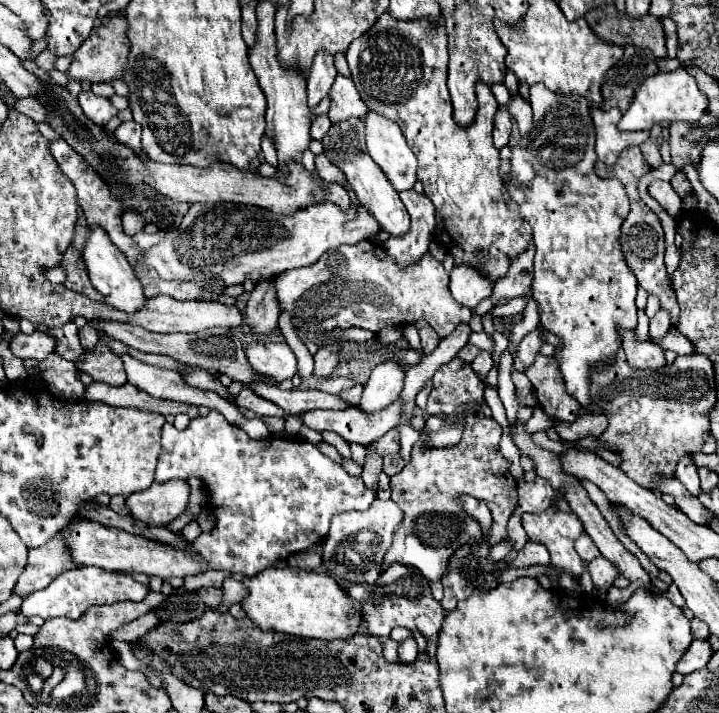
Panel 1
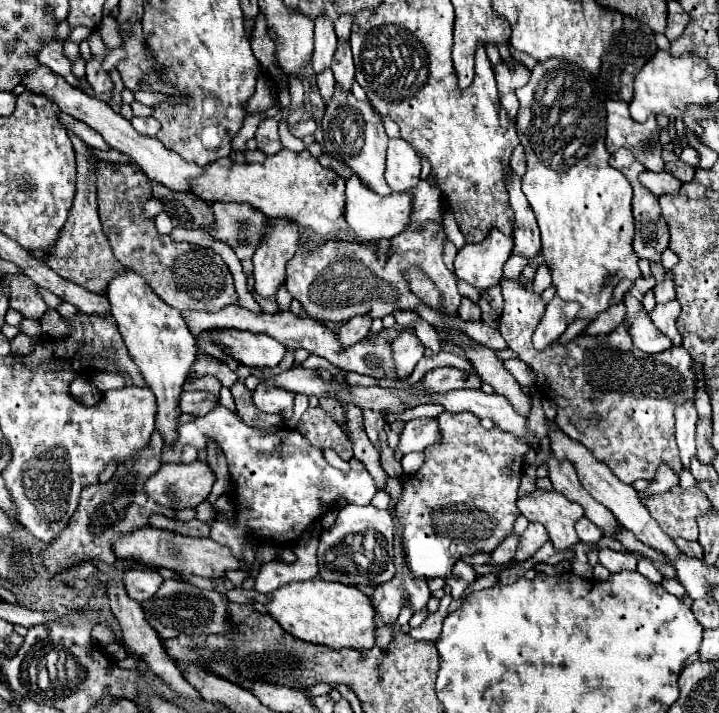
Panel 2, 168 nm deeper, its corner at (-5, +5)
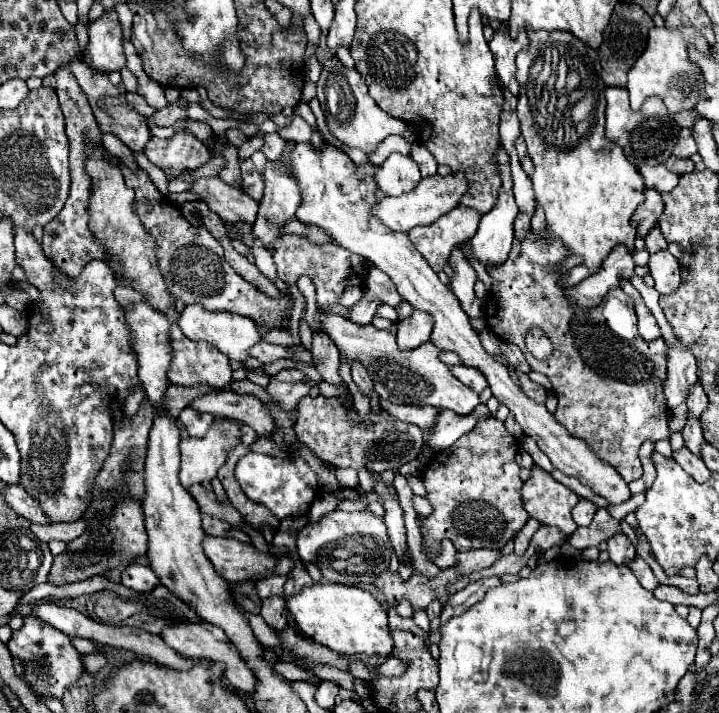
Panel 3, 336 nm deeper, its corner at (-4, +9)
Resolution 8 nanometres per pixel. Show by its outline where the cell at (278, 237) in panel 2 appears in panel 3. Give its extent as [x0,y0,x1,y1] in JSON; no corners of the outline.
[254,142,300,246]

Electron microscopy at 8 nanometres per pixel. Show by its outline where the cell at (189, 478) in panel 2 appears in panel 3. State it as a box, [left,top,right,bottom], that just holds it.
[180,418,240,490]

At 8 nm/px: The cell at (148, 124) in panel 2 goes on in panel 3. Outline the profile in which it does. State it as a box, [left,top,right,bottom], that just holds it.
[148,98,188,126]

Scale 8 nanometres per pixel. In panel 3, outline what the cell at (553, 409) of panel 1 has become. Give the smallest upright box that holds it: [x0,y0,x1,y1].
[484,228,670,484]

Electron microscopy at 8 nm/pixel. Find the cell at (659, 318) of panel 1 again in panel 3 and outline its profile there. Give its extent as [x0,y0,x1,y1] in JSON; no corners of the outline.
[650,250,680,294]

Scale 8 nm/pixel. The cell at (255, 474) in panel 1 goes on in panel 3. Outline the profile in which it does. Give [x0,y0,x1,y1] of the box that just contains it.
[234,452,318,520]

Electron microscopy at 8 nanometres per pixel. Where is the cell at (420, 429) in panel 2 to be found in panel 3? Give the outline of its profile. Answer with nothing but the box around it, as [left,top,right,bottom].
[424,404,490,452]

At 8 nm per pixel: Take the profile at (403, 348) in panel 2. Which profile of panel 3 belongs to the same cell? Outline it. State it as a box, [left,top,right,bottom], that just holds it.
[396,310,434,350]

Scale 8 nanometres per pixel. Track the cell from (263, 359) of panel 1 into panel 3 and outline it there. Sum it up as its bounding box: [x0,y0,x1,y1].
[178,304,260,360]

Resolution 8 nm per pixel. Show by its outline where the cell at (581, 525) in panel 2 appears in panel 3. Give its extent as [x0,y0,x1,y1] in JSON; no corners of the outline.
[572,500,598,526]

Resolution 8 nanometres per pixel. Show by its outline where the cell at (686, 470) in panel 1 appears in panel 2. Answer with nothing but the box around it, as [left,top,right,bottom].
[675,402,699,468]

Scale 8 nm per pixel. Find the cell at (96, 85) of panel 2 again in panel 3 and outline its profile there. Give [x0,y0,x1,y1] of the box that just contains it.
[88,10,126,72]

